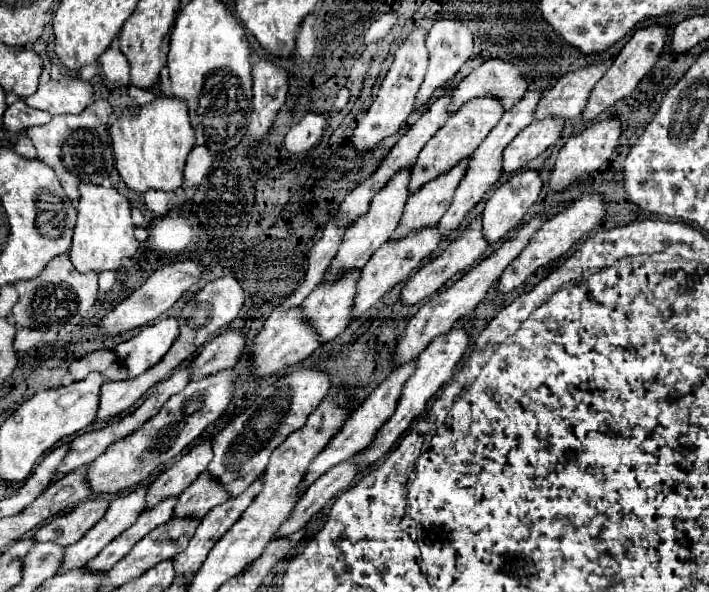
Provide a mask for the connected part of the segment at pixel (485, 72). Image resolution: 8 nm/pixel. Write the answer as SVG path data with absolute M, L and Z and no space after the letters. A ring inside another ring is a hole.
M488 58L458 84L454 92L454 102L450 104L450 112L458 110L470 98L484 94L494 94L502 98L504 110L508 110L524 96L526 90L528 82L518 72L518 66L512 60Z

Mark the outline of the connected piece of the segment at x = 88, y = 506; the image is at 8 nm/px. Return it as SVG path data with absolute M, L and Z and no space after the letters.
M90 498L88 502L76 506L76 510L70 510L68 514L44 522L44 526L34 532L34 538L38 542L52 540L62 546L70 546L78 542L106 514L106 508L108 498Z

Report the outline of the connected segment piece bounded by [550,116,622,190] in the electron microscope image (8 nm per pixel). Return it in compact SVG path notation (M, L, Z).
M610 116L606 120L596 120L596 124L586 124L584 130L576 132L574 136L568 138L568 142L562 146L560 154L558 154L558 160L556 160L556 166L552 170L552 176L550 176L550 186L554 190L560 190L560 188L566 188L568 184L576 182L576 180L582 180L586 178L588 174L600 170L610 154L614 152L616 144L618 144L618 138L620 138L620 132L622 132L622 122L618 116Z

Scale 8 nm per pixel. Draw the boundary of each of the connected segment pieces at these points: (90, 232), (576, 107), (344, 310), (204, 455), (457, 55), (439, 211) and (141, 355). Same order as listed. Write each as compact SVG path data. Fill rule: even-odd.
M80 184L78 222L74 226L74 238L70 248L70 260L78 272L102 272L116 270L124 256L134 256L138 240L134 238L134 224L130 218L130 204L114 186Z
M608 58L600 64L588 64L580 70L568 72L560 76L560 80L544 92L540 104L536 106L536 120L548 118L548 116L560 116L560 118L578 118L588 104L588 94L594 90L596 82L604 76L604 72L610 68L614 58Z
M360 270L356 274L344 274L336 282L322 282L302 302L304 316L320 334L320 342L334 340L348 326L352 298L356 298L356 278L360 278Z
M204 440L186 454L182 454L172 466L160 472L152 482L152 488L148 490L146 508L158 504L168 496L180 496L196 480L196 476L204 472L210 460L212 460L210 440Z
M442 18L442 20L436 20L428 38L426 38L426 46L428 46L428 54L430 54L430 64L428 64L428 70L426 70L426 76L424 76L424 82L420 86L420 92L416 96L416 108L422 106L436 88L440 86L446 86L452 76L460 70L460 66L472 56L472 48L474 48L474 34L470 32L470 28L464 26L462 20L458 18Z
M472 154L462 158L452 170L448 170L448 174L440 174L440 178L426 182L420 190L416 190L416 194L410 194L400 226L392 238L402 238L410 230L432 226L442 218L444 210L448 210L448 204L452 204L452 194L456 192L460 178L464 178L464 170L468 170L470 158Z
M170 316L166 320L158 320L152 326L142 326L138 336L132 336L116 346L118 356L128 364L128 378L140 376L144 370L154 366L178 338L178 318Z

